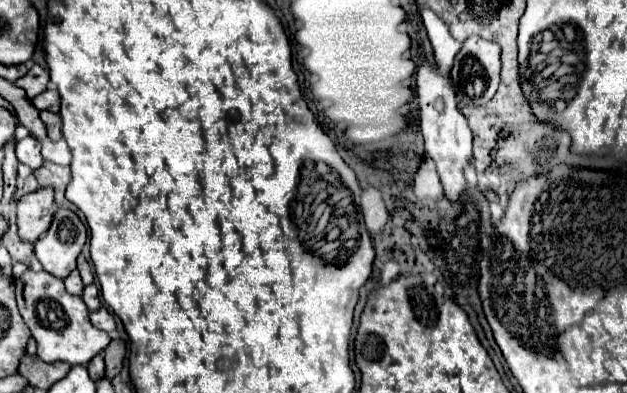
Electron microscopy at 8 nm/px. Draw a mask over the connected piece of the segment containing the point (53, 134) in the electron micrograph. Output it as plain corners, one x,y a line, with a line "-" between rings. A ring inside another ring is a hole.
41,111
41,121
47,125
47,137
51,141
59,141
63,135
61,135
61,119
55,115
55,113
49,113
49,111

